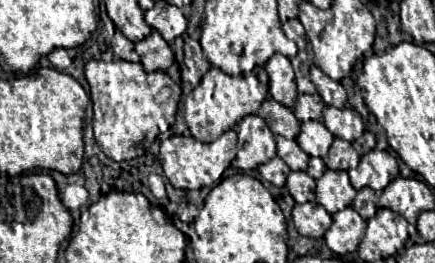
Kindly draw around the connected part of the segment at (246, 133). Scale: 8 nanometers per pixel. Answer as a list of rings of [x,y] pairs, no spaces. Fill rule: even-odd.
[[[248,115],[238,127],[238,153],[232,161],[238,169],[256,169],[262,163],[268,163],[276,155],[274,133],[268,129],[262,117]]]

